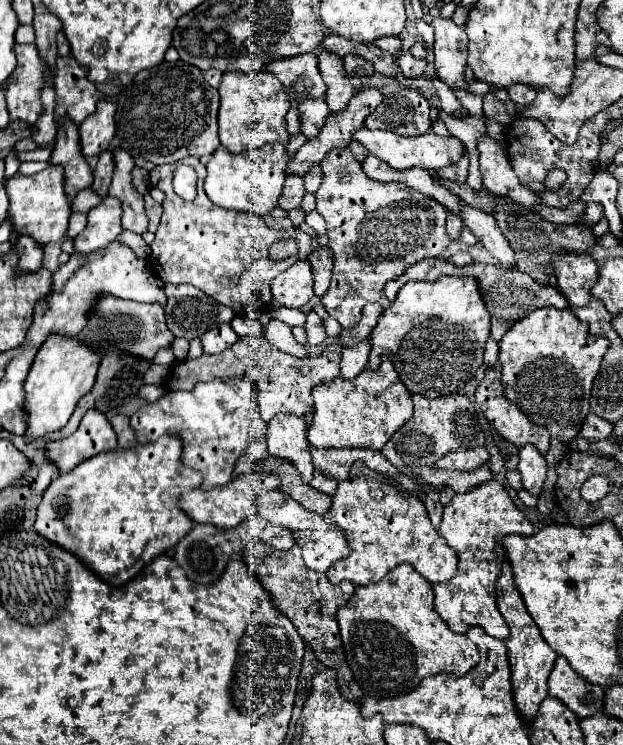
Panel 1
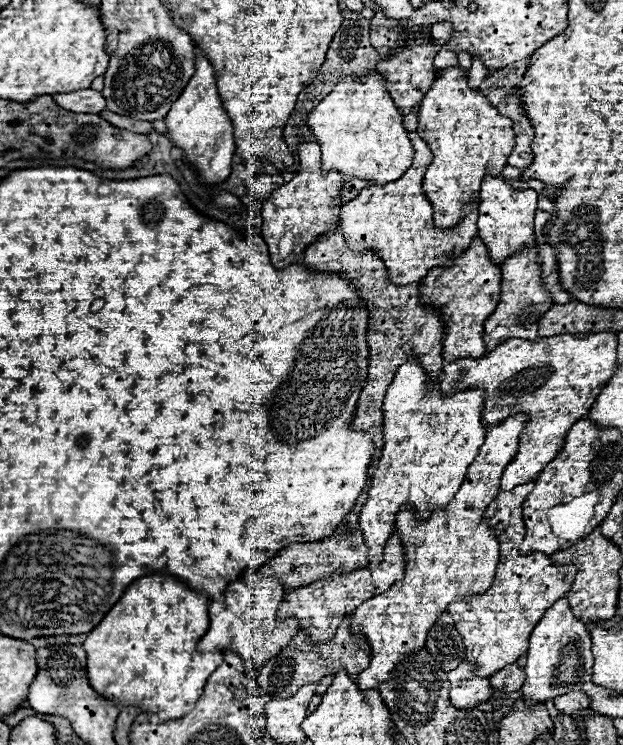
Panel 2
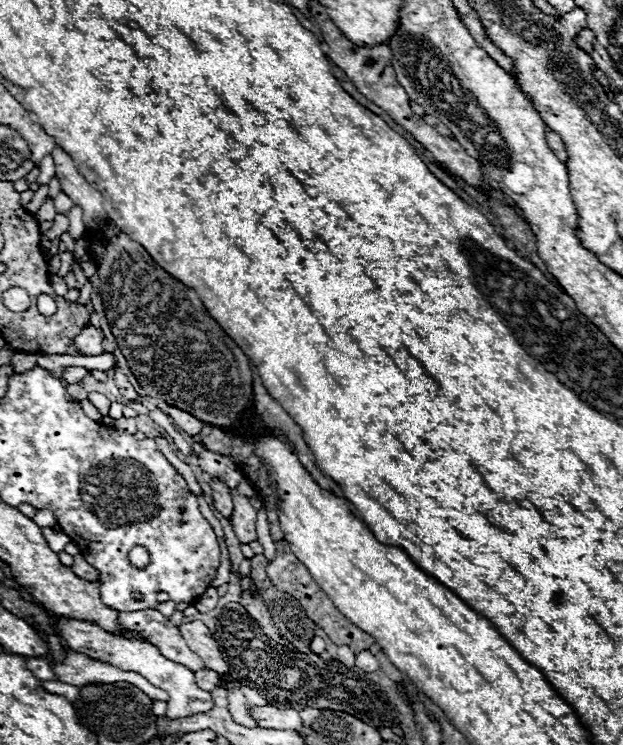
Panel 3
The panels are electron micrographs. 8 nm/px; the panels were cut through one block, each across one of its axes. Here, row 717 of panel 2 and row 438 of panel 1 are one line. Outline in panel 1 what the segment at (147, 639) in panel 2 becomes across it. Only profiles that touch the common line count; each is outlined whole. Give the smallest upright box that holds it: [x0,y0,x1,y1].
[34,434,200,584]

